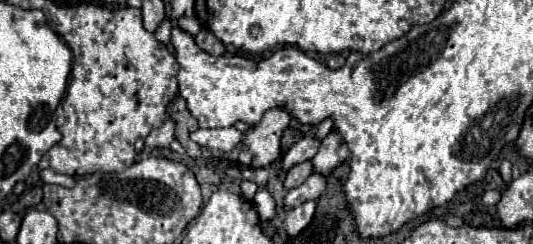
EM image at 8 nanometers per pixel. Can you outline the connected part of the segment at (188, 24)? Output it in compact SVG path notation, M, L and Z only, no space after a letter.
M180 17L178 27L188 31L188 33L192 33L192 35L196 35L202 29L202 23L198 21L198 17Z

